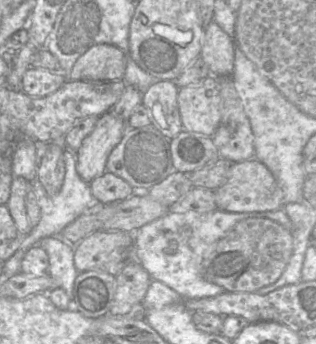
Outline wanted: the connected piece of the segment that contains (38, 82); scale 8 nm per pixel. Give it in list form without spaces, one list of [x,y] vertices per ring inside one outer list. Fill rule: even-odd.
[[[30,66],[21,79],[20,89],[31,97],[45,97],[57,91],[66,80],[61,71]]]

